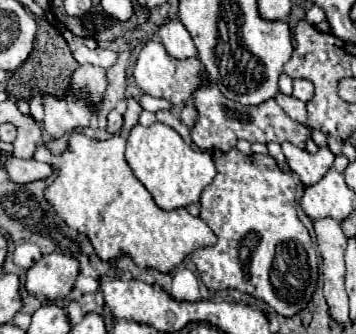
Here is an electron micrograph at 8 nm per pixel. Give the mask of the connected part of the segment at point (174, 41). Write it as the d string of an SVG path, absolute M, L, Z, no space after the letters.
M167 20L157 32L157 40L177 60L197 58L197 48L191 40L191 34L185 30L185 26L179 20Z

